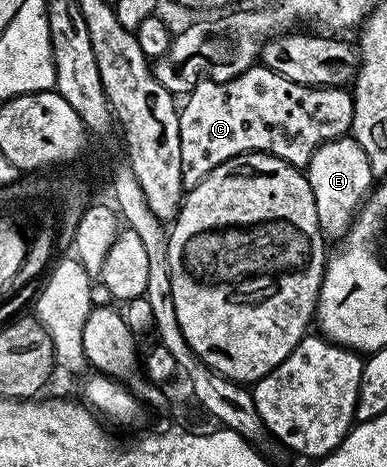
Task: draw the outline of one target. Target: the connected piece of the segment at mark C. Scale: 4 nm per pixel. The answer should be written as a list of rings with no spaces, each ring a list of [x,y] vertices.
[[[262,66],[245,70],[231,80],[202,80],[192,92],[186,93],[184,100],[187,101],[184,104],[182,101],[179,108],[179,129],[181,174],[183,187],[187,190],[196,188],[221,162],[246,152],[268,152],[271,156],[289,162],[294,168],[306,169],[307,163],[318,148],[325,142],[348,135],[353,122],[353,96],[346,87],[301,86],[297,82],[289,82],[289,78],[281,78],[281,74],[273,74],[273,70]]]

